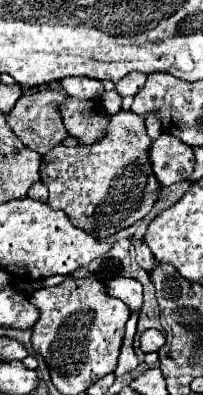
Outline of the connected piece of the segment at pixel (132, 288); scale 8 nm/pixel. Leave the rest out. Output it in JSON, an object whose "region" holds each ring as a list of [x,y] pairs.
{"region":[[[113,278],[105,282],[111,296],[123,300],[131,310],[139,310],[141,302],[143,302],[143,286],[135,280],[135,278]]]}

